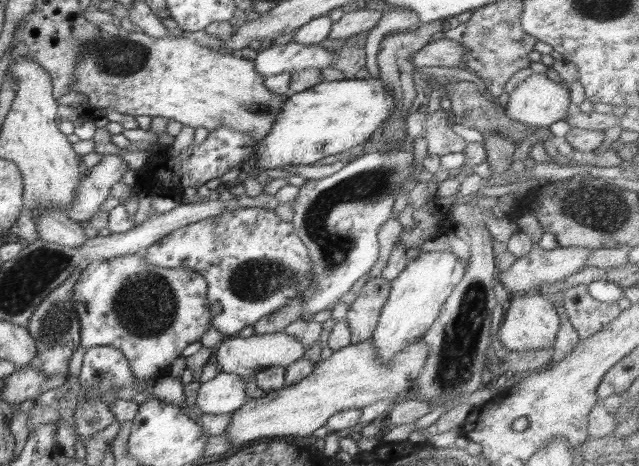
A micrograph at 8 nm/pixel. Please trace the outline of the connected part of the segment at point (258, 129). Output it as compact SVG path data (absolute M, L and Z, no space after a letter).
M119 27L119 32L116 35L108 34L108 32L100 32L100 40L96 42L88 42L82 46L80 50L80 58L76 62L76 76L72 76L72 91L76 93L84 93L88 96L88 105L87 109L95 111L97 114L90 116L90 118L97 118L98 115L110 116L111 112L120 112L124 115L133 115L138 117L138 115L150 115L150 117L165 117L169 120L179 121L183 125L189 125L190 127L205 127L209 132L218 128L222 124L238 130L240 132L246 132L250 134L256 143L262 141L262 138L266 137L266 134L272 130L274 127L274 120L276 116L282 110L284 106L284 101L288 98L288 95L276 95L268 89L267 85L264 83L265 77L260 75L260 72L256 71L256 67L252 60L241 57L240 54L228 53L222 51L215 51L214 49L209 48L208 46L202 46L196 43L194 39L189 39L183 36L173 36L168 34L162 36L162 38L150 37L146 32L138 29L135 32L129 32L124 30L122 27Z

